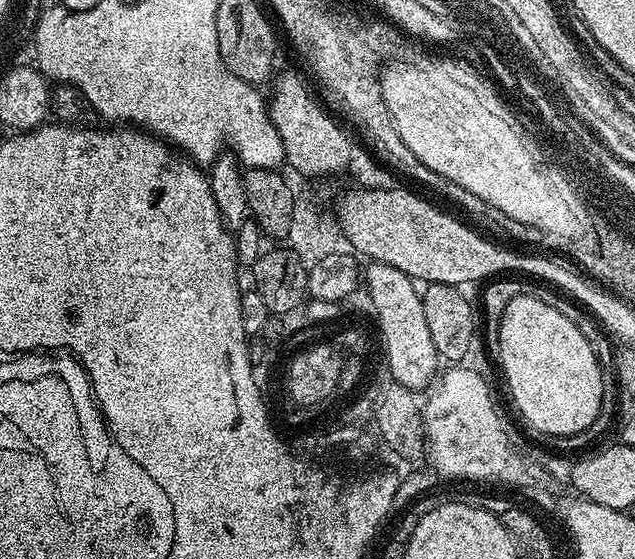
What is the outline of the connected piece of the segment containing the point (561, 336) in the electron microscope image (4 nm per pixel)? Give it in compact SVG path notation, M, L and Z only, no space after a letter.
M541 295L517 296L498 321L498 360L518 412L546 438L571 436L596 422L602 409L602 371L588 338Z

